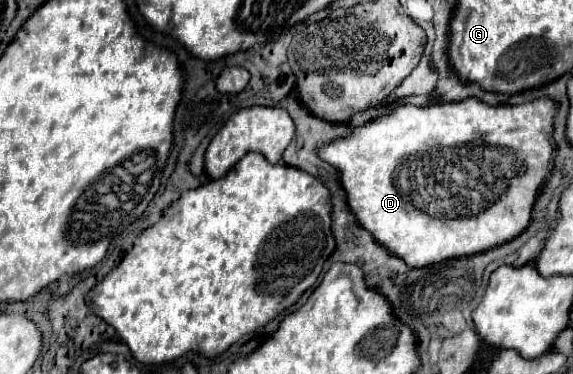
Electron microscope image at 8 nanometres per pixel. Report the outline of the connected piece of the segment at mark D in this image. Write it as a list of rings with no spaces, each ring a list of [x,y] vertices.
[[[474,97],[460,103],[430,103],[424,107],[400,105],[358,127],[352,135],[328,141],[318,155],[338,169],[348,207],[358,225],[388,253],[402,257],[410,267],[422,267],[488,251],[526,229],[532,205],[552,169],[552,121],[556,109],[550,99],[512,107],[486,105]]]

